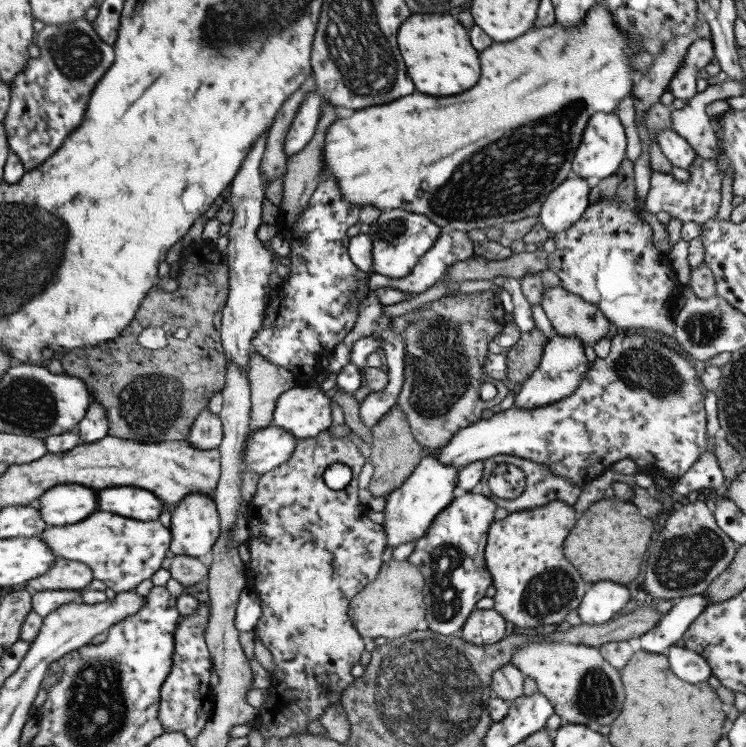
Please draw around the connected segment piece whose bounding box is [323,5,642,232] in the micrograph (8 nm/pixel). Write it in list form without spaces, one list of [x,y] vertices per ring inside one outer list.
[[[596,5],[590,9],[585,16],[585,25],[581,27],[570,27],[567,30],[566,27],[560,27],[556,22],[542,26],[542,28],[532,27],[512,42],[492,44],[490,48],[486,48],[486,52],[482,50],[480,52],[480,62],[482,62],[480,82],[474,88],[458,96],[442,98],[442,96],[424,96],[424,94],[414,92],[410,96],[404,96],[402,100],[394,100],[394,104],[382,104],[382,108],[380,106],[366,107],[364,110],[354,112],[348,118],[338,118],[332,126],[328,126],[326,136],[324,136],[326,144],[324,144],[323,169],[338,180],[342,197],[346,198],[346,201],[354,202],[360,207],[372,205],[380,210],[404,209],[408,212],[416,212],[427,216],[440,228],[453,228],[455,231],[468,232],[488,227],[501,227],[505,222],[514,222],[526,216],[538,217],[550,192],[571,176],[571,164],[576,149],[593,114],[614,112],[614,108],[619,106],[619,101],[632,93],[632,70],[628,62],[641,45],[614,22],[611,12],[603,5]]]

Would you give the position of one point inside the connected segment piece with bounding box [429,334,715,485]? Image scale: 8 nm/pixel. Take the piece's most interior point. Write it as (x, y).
(643, 402)

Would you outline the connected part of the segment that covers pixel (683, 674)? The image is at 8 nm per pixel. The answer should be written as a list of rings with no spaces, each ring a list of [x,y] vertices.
[[[672,645],[666,655],[672,673],[682,681],[696,684],[708,681],[712,676],[710,665],[697,652]]]

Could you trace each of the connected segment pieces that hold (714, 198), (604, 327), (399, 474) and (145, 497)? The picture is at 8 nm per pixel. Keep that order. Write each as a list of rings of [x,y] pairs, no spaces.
[[[696,155],[693,163],[687,170],[690,173],[687,181],[676,180],[670,173],[653,170],[650,177],[650,190],[646,198],[646,211],[655,214],[668,212],[671,217],[682,222],[706,222],[716,215],[721,204],[721,182],[723,174],[718,166],[717,159],[702,158]]]
[[[561,286],[547,288],[540,305],[557,335],[579,339],[585,347],[610,337],[610,321],[604,313]]]
[[[395,405],[371,427],[373,439],[371,440],[371,462],[374,472],[368,490],[372,496],[386,497],[395,487],[399,487],[418,466],[426,449],[418,444],[411,431],[405,412]]]
[[[118,486],[97,489],[97,508],[134,520],[158,520],[165,502],[143,488]]]

